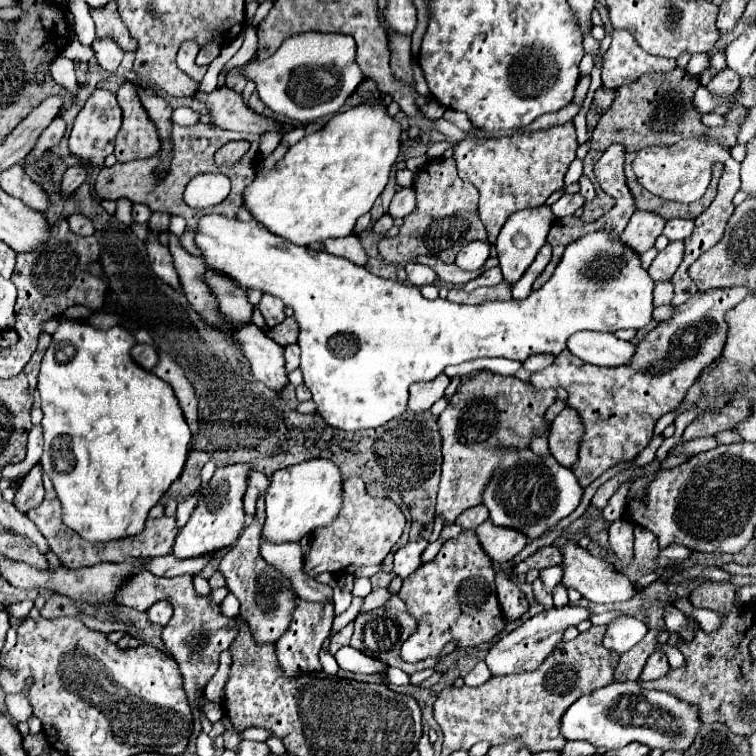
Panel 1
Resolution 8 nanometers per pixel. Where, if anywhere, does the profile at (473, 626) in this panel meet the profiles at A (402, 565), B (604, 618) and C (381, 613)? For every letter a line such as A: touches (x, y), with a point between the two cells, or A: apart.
A: touches (413, 571)
B: apart
C: touches (411, 632)

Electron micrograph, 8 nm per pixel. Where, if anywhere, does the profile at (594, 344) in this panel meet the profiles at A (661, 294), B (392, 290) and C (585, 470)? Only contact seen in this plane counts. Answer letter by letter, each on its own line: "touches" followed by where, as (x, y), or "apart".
A: apart
B: touches (587, 330)
C: touches (601, 365)

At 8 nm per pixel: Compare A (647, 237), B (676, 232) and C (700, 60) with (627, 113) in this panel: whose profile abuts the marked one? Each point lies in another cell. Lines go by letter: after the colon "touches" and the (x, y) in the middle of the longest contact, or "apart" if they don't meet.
A: touches (654, 212)
B: touches (682, 218)
C: touches (690, 73)

